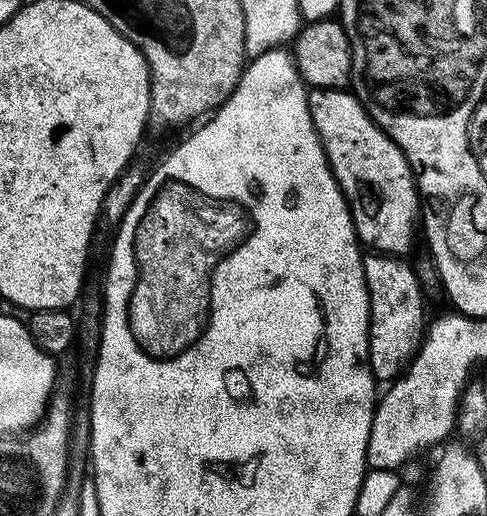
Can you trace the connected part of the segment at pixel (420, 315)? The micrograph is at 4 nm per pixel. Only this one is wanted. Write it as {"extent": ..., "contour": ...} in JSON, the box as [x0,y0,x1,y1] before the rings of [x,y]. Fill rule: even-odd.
{"extent":[364,256,424,382],"contour":[[[364,256],[364,277],[368,287],[368,365],[377,381],[392,382],[412,363],[424,343],[424,292],[416,269],[399,256]]]}

